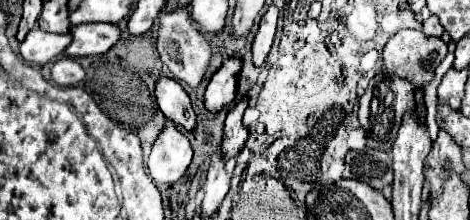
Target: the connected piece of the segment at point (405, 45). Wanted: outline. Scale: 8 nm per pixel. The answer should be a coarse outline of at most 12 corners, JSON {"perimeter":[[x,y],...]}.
{"perimeter":[[420,29],[388,39],[388,71],[424,89],[448,47]]}

